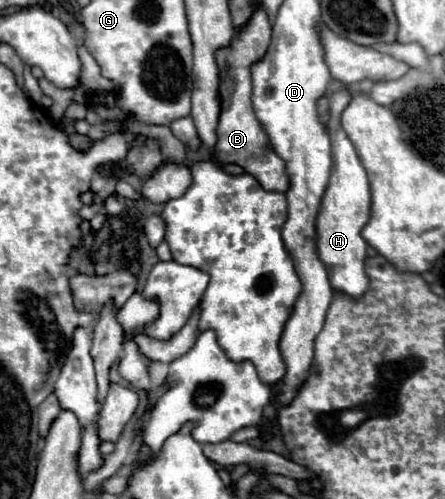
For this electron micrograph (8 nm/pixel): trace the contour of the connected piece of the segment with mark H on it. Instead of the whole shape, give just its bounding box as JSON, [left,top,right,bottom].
[317,82,369,298]

